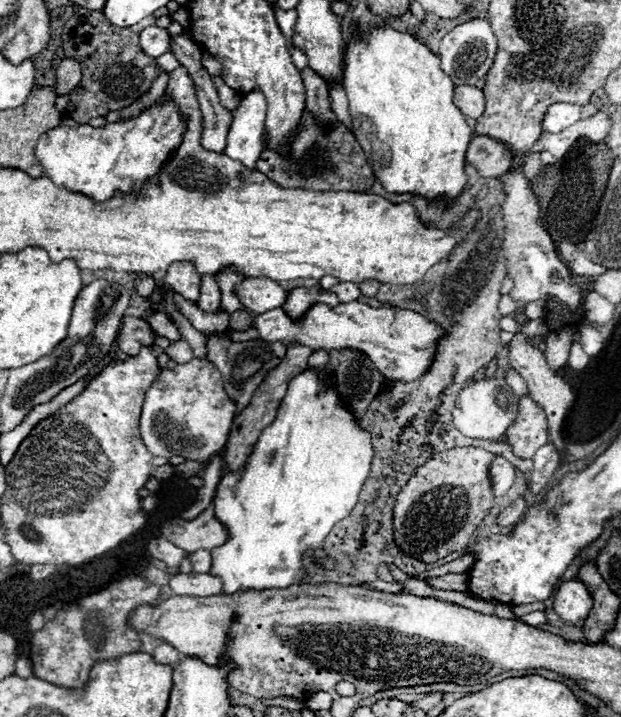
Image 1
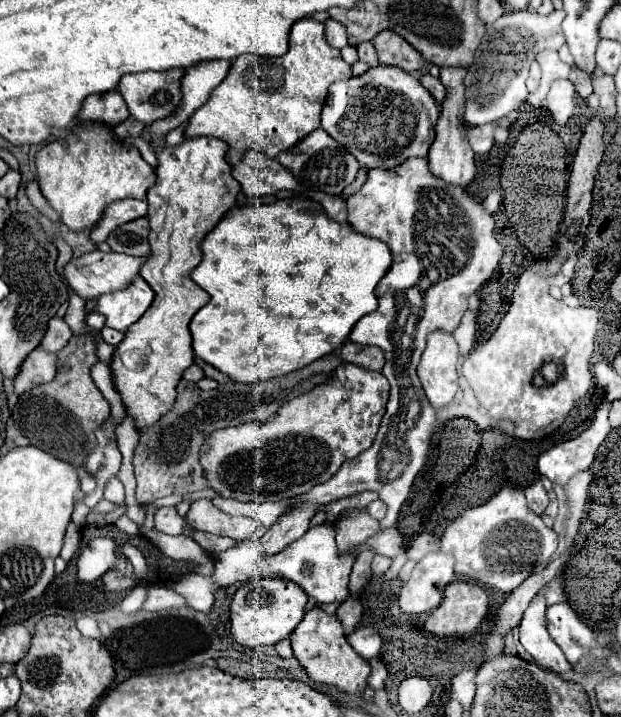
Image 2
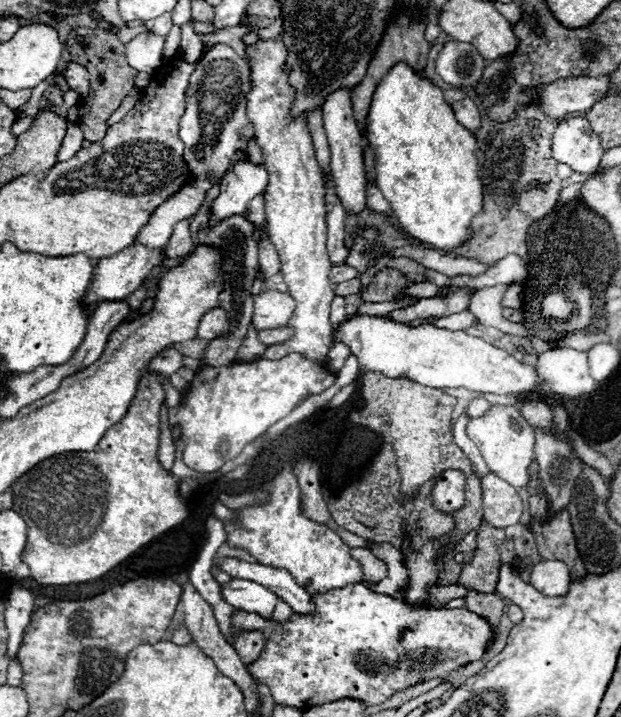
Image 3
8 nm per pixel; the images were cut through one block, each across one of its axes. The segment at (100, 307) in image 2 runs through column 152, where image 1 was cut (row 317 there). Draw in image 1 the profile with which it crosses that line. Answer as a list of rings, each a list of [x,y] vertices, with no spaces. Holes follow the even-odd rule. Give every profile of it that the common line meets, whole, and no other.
[[[320,286],[314,288],[294,288],[288,292],[286,298],[286,314],[290,314],[292,320],[298,320],[314,302],[324,302],[328,306],[338,306],[340,300],[336,298],[336,294],[330,294],[326,290],[322,290]]]

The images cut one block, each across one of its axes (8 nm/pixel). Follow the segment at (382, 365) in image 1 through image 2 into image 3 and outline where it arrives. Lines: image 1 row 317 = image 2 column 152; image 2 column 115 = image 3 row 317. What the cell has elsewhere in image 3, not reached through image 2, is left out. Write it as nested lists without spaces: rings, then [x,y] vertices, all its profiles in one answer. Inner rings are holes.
[[[352,316],[334,336],[334,342],[350,346],[360,360],[360,372],[376,370],[390,378],[406,374],[410,380],[428,388],[466,388],[482,394],[522,394],[544,390],[546,380],[538,378],[536,368],[518,362],[502,348],[466,332],[452,332],[424,324],[410,328],[384,316]]]

